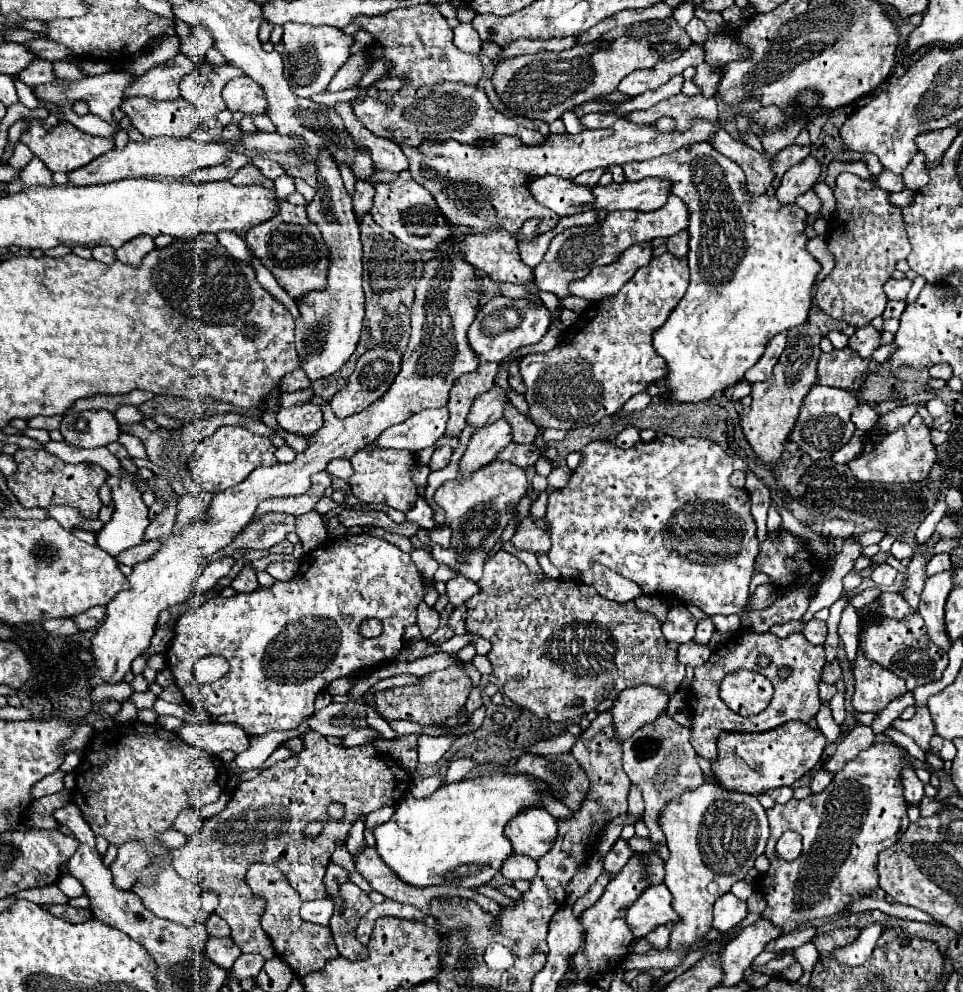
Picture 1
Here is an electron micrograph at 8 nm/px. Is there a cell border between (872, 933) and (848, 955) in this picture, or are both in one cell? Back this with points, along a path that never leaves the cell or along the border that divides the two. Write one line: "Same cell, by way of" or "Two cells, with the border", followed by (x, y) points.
Same cell, by way of (862, 947)

